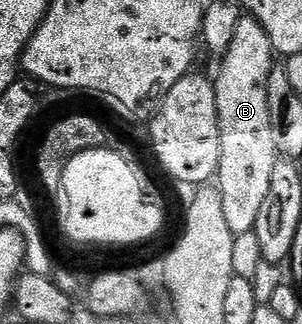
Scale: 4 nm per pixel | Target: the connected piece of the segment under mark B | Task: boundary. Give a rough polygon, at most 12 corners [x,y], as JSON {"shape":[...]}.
{"shape":[[253,17],[213,80],[216,186],[234,236],[253,231],[280,162],[268,117],[276,52]]}

